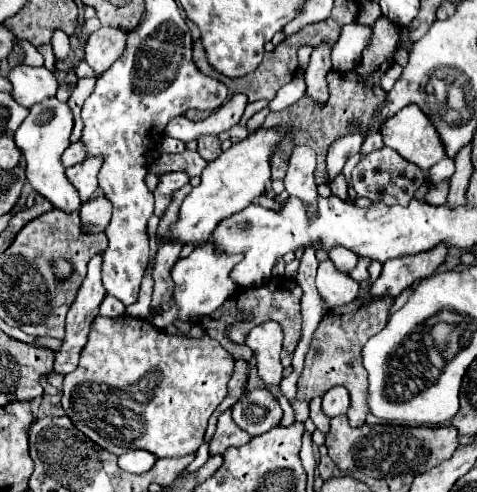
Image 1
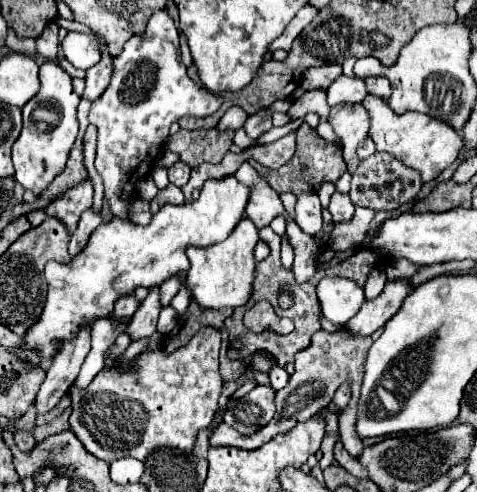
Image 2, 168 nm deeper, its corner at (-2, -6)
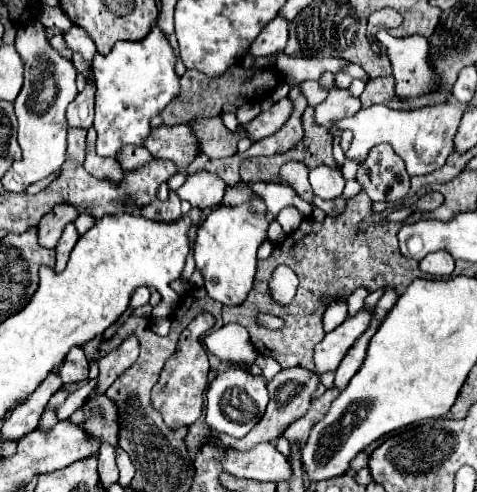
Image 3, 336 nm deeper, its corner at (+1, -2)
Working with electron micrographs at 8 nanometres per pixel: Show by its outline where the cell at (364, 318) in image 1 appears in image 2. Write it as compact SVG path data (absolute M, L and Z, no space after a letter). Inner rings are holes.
M338 327L338 331L334 331L334 333L324 331L324 329L316 331L316 335L312 337L312 343L304 351L296 353L296 371L290 377L290 397L284 399L286 405L280 407L276 417L266 427L262 427L260 431L256 431L252 435L240 435L236 429L232 429L228 425L218 425L216 431L210 435L210 447L228 445L228 447L238 447L238 449L258 449L260 445L268 443L278 433L286 433L292 427L296 427L298 423L308 421L312 415L318 413L318 409L322 409L330 403L330 399L334 397L336 389L342 383L348 383L352 390L352 397L347 408L339 415L339 431L346 451L352 457L358 457L364 445L362 445L362 439L356 435L357 405L358 399L360 399L362 375L364 375L364 359L366 359L370 345L372 345L372 337L350 335L344 327Z

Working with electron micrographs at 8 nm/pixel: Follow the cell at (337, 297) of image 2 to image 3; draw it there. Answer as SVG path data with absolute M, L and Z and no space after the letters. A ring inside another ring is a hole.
M331 301L323 315L323 329L325 333L333 331L337 325L341 325L347 319L347 301Z

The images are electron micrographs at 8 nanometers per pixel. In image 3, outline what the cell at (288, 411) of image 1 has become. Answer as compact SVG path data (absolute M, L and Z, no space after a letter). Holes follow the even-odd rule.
M237 323L223 325L219 331L209 333L205 337L205 347L221 361L237 365L251 365L257 359L257 351L249 341L247 329Z

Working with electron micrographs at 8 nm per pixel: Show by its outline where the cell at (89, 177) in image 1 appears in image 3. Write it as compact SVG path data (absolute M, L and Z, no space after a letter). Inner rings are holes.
M57 205L51 213L43 215L41 223L37 225L37 233L39 233L39 243L45 249L53 249L55 243L59 241L63 229L67 223L73 223L77 219L77 209L71 205Z

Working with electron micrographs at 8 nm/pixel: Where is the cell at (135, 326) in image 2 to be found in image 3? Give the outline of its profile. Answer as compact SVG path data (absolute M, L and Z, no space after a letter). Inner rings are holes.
M133 335L125 339L119 349L99 359L99 377L97 377L95 393L105 393L113 385L113 381L137 361L137 357L139 357L139 343L137 337Z

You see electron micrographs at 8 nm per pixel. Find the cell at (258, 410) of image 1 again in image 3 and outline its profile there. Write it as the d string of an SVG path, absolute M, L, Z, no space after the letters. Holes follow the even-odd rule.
M231 367L223 373L217 373L217 377L209 383L205 391L205 411L207 411L207 425L213 431L227 433L231 437L243 437L247 435L253 425L263 417L265 407L269 403L267 387L261 375L251 375L243 367Z

